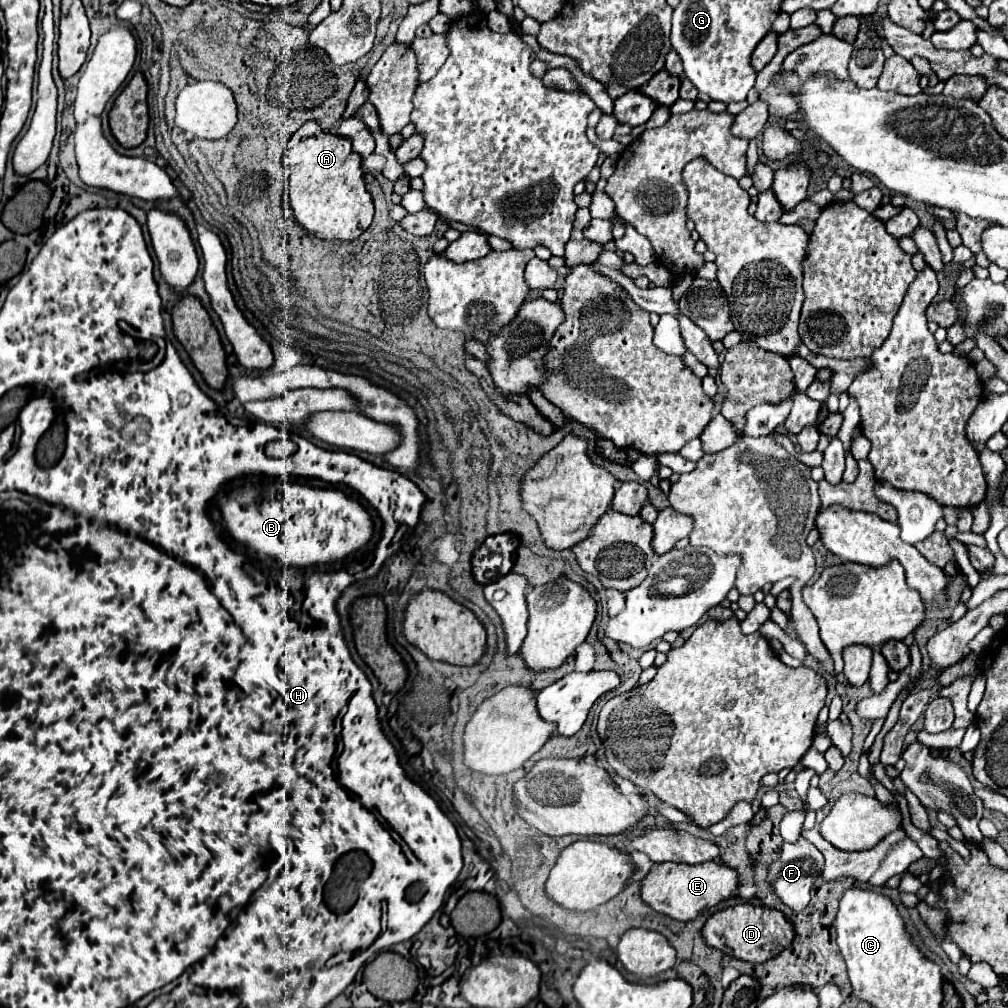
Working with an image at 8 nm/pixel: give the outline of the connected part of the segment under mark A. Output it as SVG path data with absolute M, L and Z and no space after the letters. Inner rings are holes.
M307 122L289 140L283 164L289 176L285 210L311 236L321 240L355 240L371 226L373 200L365 188L361 160L353 156L347 140L323 132L315 122Z

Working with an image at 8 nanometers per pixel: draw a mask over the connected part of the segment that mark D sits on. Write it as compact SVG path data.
M737 904L711 914L701 934L707 946L751 964L759 964L777 956L783 948L791 946L791 940L795 936L791 922L787 922L787 918L781 912L753 904Z

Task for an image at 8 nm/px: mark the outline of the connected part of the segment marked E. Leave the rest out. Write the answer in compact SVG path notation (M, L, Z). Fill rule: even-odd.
M663 862L653 864L647 876L641 880L641 900L649 904L655 912L667 914L673 920L695 920L707 908L717 906L727 900L729 894L737 888L737 872L727 868L721 862L703 862L703 864L677 864Z

